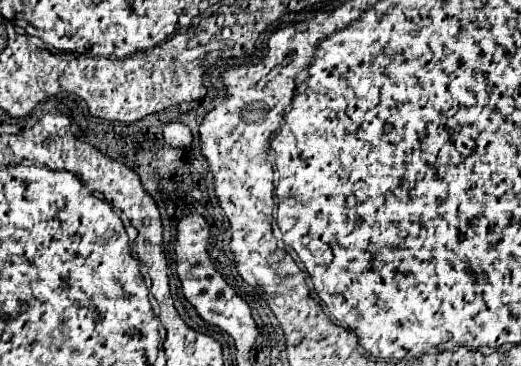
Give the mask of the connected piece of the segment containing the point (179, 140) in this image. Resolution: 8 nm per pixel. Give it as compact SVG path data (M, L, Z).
M170 122L164 128L164 140L174 148L186 148L192 142L190 128L180 122Z

